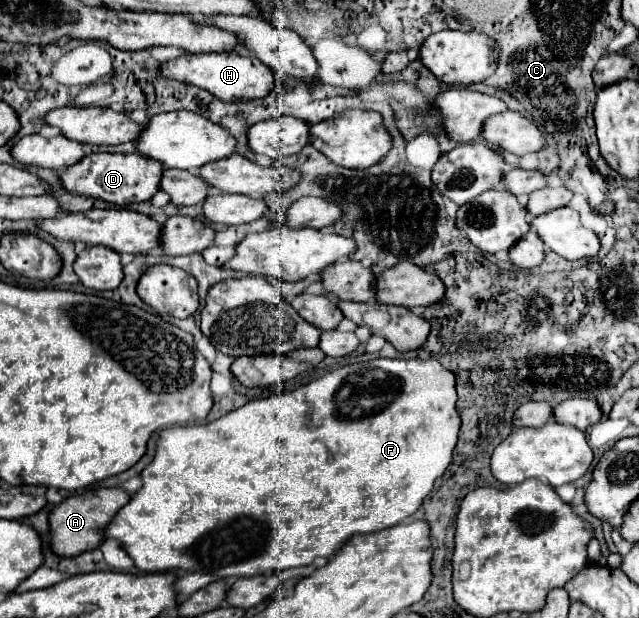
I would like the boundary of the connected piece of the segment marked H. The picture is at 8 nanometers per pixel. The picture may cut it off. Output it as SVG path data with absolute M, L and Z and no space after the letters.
M184 53L178 59L164 61L160 71L166 79L174 79L180 83L188 83L200 89L206 89L220 101L250 101L266 97L276 83L274 73L254 55L240 55L240 53Z

